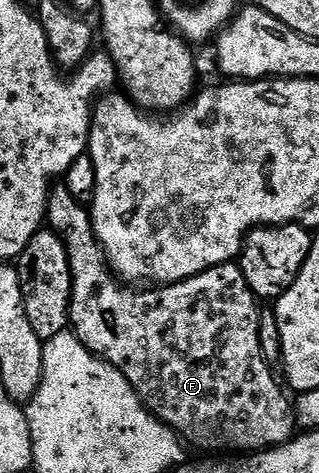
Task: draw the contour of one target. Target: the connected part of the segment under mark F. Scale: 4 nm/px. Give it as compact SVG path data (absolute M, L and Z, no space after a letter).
M56 184L52 186L51 200L47 204L46 221L49 223L50 229L54 230L55 234L65 244L65 248L67 249L67 256L71 259L71 320L69 323L70 329L81 340L81 344L85 344L85 348L89 348L89 352L93 352L99 358L104 358L106 362L109 363L109 365L111 365L113 368L117 368L123 373L123 375L125 376L125 380L129 380L129 384L137 392L137 396L144 402L144 404L147 406L147 409L150 410L156 418L161 419L161 421L163 421L163 423L165 423L165 425L167 425L170 430L175 431L175 433L183 439L184 443L191 445L192 442L192 444L195 445L196 448L199 450L235 450L231 452L258 452L260 450L269 450L273 446L284 446L286 442L291 441L293 435L296 433L297 430L293 402L290 397L287 399L286 396L283 395L284 387L281 385L280 379L277 377L277 374L277 379L275 379L275 374L273 371L271 371L274 370L272 363L267 362L265 360L265 356L261 352L261 324L259 323L259 311L261 309L261 302L260 299L256 298L255 293L253 293L252 290L249 288L249 284L247 283L247 281L245 280L245 276L243 275L243 269L240 268L239 265L237 265L235 262L226 262L225 264L214 266L213 268L209 268L205 272L201 272L197 276L186 278L185 280L181 280L180 282L168 282L166 284L159 284L156 285L154 288L136 288L134 285L124 284L122 281L120 281L120 279L115 277L115 271L111 269L111 266L107 262L107 257L105 256L105 252L103 251L103 245L99 243L99 241L97 240L97 236L95 235L95 229L93 228L93 224L91 223L90 209L88 209L88 207L84 205L84 203L73 200L73 196L69 196L69 188L65 184Z

